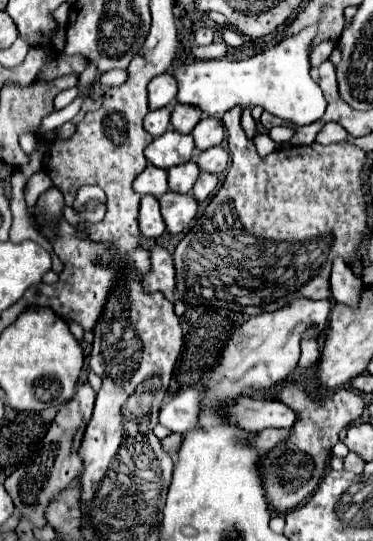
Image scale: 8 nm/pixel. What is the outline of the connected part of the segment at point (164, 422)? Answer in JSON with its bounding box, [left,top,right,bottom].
[159,388,201,434]

